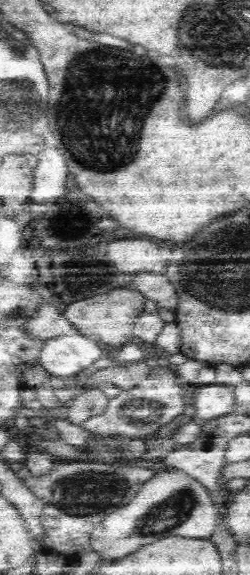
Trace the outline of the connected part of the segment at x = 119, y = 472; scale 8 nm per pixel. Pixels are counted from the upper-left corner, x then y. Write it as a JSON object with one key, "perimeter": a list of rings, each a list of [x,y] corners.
{"perimeter":[[[55,461],[49,473],[22,479],[37,499],[44,505],[48,551],[66,555],[90,552],[90,535],[107,514],[123,507],[135,497],[139,488],[151,477],[152,470],[145,467],[127,467],[107,462]]]}

